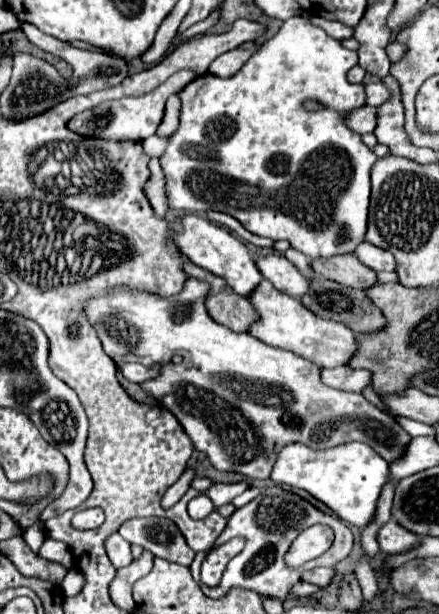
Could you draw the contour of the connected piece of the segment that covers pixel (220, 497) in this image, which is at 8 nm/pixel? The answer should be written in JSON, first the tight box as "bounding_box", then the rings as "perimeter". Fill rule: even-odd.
{"bounding_box":[209,482,247,506],"perimeter":[[[239,482],[239,484],[215,484],[213,490],[209,490],[209,498],[213,500],[215,506],[223,506],[223,504],[231,502],[235,496],[239,496],[245,488],[247,488],[245,482]]]}

